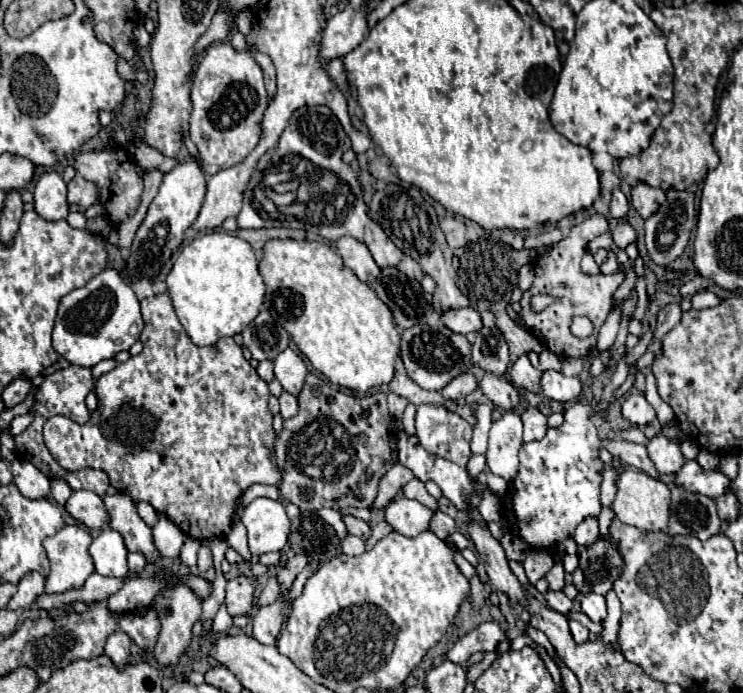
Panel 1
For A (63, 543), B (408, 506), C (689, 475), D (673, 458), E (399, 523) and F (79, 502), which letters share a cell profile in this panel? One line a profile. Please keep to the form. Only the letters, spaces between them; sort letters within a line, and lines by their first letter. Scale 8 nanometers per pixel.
A
B E
C
D
F

